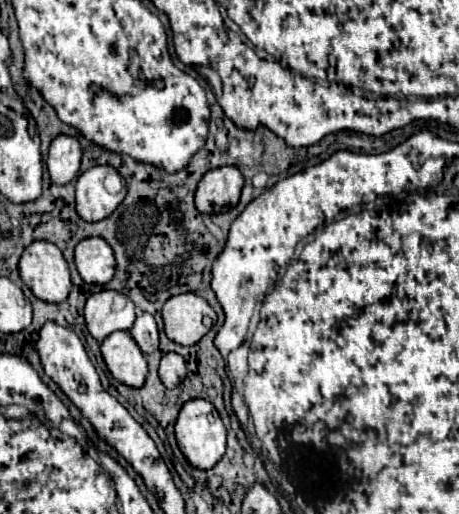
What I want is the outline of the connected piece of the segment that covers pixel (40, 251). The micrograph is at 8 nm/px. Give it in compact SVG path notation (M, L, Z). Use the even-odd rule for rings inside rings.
M35 241L23 251L19 273L23 283L41 301L61 303L71 291L67 261L49 241Z

